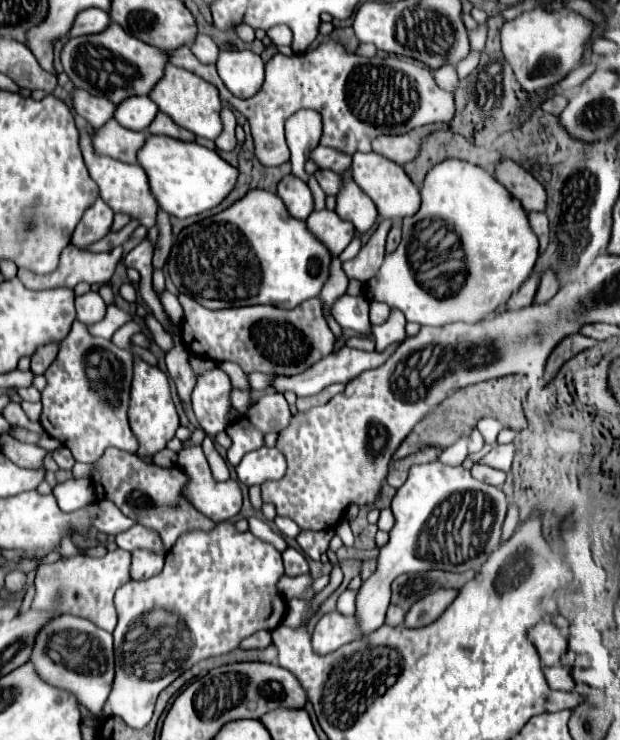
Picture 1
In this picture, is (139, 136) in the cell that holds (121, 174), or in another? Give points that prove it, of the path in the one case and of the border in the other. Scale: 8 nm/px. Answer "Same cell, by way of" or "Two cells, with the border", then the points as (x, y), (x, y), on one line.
Two cells, with the border (96, 130), (95, 136), (93, 137), (93, 145), (94, 148), (101, 155), (108, 155), (109, 157), (122, 161), (126, 164), (138, 164)

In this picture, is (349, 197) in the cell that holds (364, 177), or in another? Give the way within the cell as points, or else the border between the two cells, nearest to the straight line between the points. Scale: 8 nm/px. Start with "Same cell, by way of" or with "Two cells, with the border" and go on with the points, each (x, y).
Two cells, with the border (350, 171), (352, 174), (353, 181), (355, 181), (355, 183), (373, 200), (375, 207), (377, 207), (379, 219)

